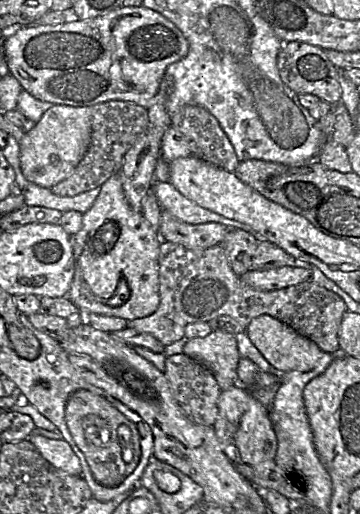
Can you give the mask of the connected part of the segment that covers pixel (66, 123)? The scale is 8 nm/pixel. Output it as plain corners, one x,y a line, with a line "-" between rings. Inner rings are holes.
53,105
19,141
20,168
24,178
51,188
68,177
84,157
91,140
92,108

